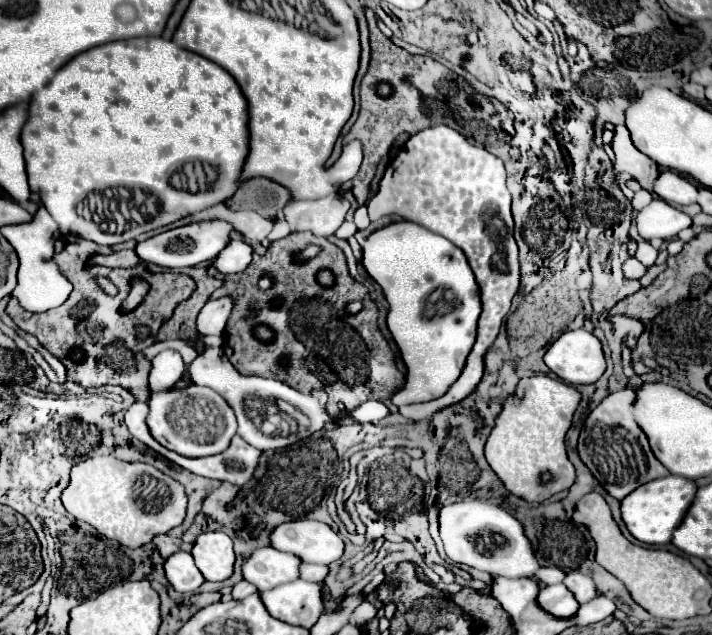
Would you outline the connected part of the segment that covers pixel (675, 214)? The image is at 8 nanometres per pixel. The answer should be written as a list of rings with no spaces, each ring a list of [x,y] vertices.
[[[654,198],[646,208],[642,208],[636,214],[636,226],[638,234],[644,240],[670,240],[674,238],[680,230],[692,226],[692,218],[678,208],[670,206],[668,202]]]

